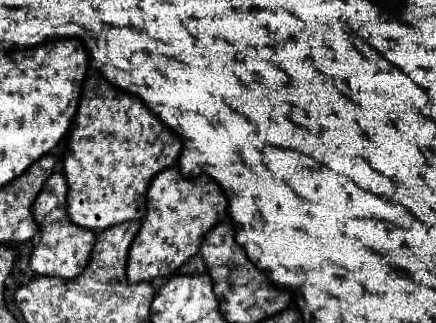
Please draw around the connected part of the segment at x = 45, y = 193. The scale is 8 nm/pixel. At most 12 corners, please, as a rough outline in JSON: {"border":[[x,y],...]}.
{"border":[[52,174],[34,206],[30,268],[72,280],[96,234],[66,214],[66,176]]}

